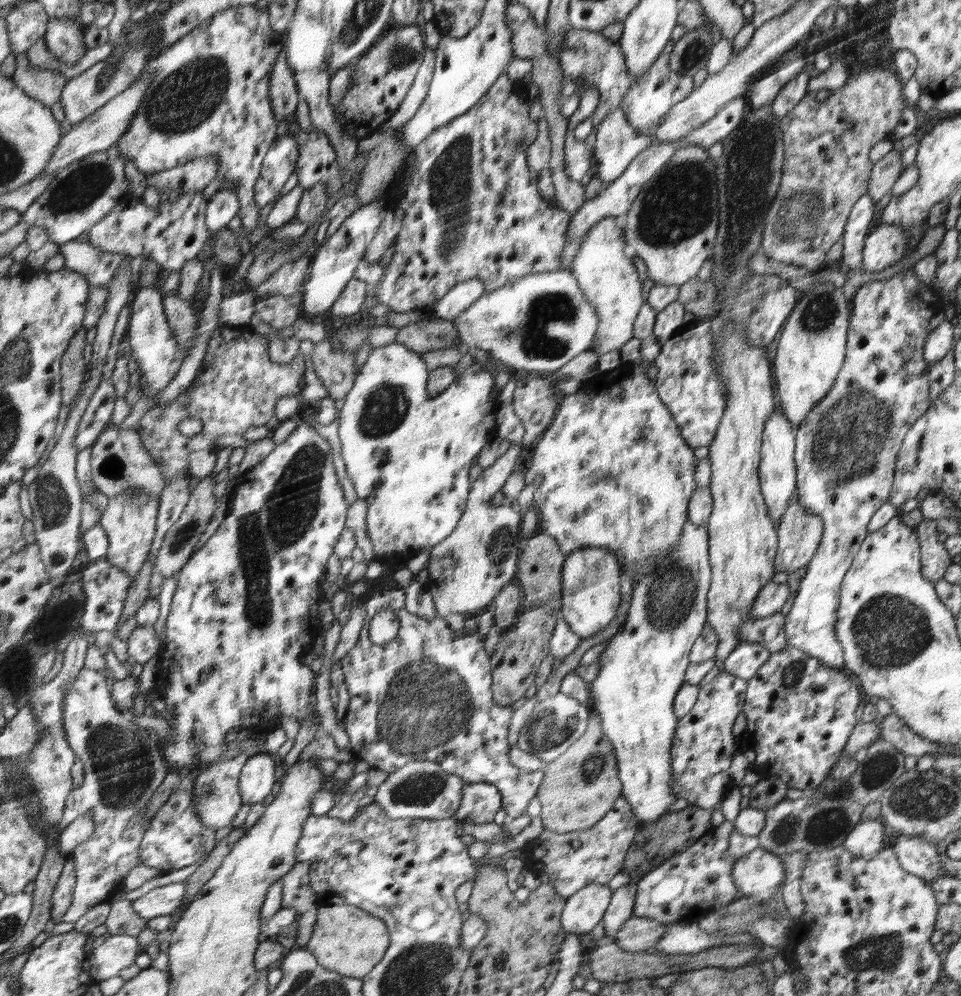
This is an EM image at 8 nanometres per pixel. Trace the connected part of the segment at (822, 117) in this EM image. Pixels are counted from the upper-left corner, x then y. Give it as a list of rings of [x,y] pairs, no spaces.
[[[860,64],[850,70],[847,83],[837,91],[831,91],[828,99],[819,102],[814,96],[806,94],[789,114],[781,118],[779,123],[784,149],[782,178],[778,195],[774,197],[770,212],[765,217],[765,230],[762,231],[760,245],[766,256],[816,273],[822,272],[830,247],[841,241],[845,234],[854,204],[868,192],[874,163],[868,154],[882,139],[890,138],[904,108],[902,84],[898,82],[896,74],[878,66],[864,68]]]

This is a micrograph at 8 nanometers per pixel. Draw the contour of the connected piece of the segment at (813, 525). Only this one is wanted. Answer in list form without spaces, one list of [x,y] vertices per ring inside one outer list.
[[[794,494],[777,526],[780,551],[776,557],[776,571],[793,573],[808,566],[820,548],[822,536],[824,521],[807,511],[800,504],[799,496]]]

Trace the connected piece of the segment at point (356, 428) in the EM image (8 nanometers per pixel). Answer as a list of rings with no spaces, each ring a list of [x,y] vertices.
[[[399,342],[375,348],[355,376],[340,410],[340,452],[357,498],[366,499],[367,533],[376,559],[394,561],[394,554],[410,558],[416,550],[436,547],[456,530],[465,512],[466,498],[469,498],[470,480],[466,482],[466,476],[472,471],[472,462],[481,455],[485,443],[496,438],[497,417],[494,416],[492,398],[494,378],[485,369],[482,358],[472,361],[470,367],[457,375],[456,382],[432,399],[428,393],[429,371],[421,353]]]

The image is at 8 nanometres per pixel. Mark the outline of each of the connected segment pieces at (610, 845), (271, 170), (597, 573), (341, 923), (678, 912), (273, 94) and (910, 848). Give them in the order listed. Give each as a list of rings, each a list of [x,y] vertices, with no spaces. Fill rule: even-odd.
[[[621,794],[614,801],[612,810],[592,828],[565,833],[543,829],[535,840],[523,846],[523,868],[548,876],[556,894],[566,900],[588,884],[607,885],[623,867],[626,853],[639,827],[639,820],[632,812],[630,803]]]
[[[286,134],[276,138],[265,155],[260,178],[254,187],[258,207],[264,207],[278,198],[284,183],[296,172],[299,158],[300,144],[293,136]]]
[[[582,548],[570,552],[561,568],[564,581],[562,595],[562,616],[582,639],[586,639],[604,629],[618,612],[620,606],[620,568],[614,553],[604,548]]]
[[[330,904],[318,906],[318,917],[312,937],[305,948],[316,958],[318,965],[338,974],[362,978],[373,971],[382,960],[389,945],[389,933],[381,919],[371,916],[360,907]]]
[[[725,820],[719,826],[712,826],[711,829],[698,842],[695,842],[684,852],[660,863],[660,866],[647,872],[637,882],[637,900],[634,904],[634,917],[645,917],[650,921],[658,921],[664,925],[676,924],[685,916],[696,914],[700,918],[706,917],[718,907],[732,903],[738,889],[732,883],[732,867],[736,857],[728,854],[729,838],[733,829],[733,822]]]
[[[282,44],[281,54],[277,56],[278,60],[274,64],[273,75],[270,76],[269,83],[269,99],[272,100],[273,115],[278,123],[293,118],[299,101],[298,89],[294,76],[288,68],[284,48]]]
[[[900,835],[892,848],[897,854],[897,859],[902,868],[905,868],[910,874],[921,878],[926,884],[932,883],[939,874],[941,874],[941,858],[939,852],[933,843],[926,842],[922,836],[918,835]]]

